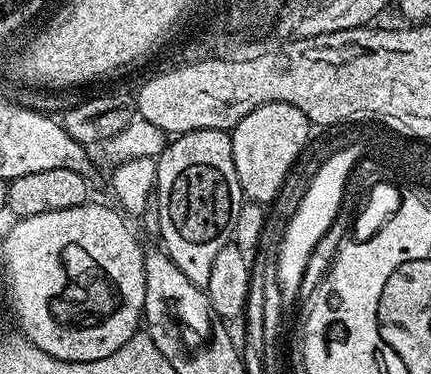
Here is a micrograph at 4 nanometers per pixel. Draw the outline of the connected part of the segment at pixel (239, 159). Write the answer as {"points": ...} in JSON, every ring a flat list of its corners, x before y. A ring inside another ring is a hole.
{"points":[[265,104,242,118,230,135,233,164,237,168,237,180,243,189,244,199,256,204,270,204,277,196,293,160,297,160,312,134,312,123,301,111,293,108,293,104]]}

